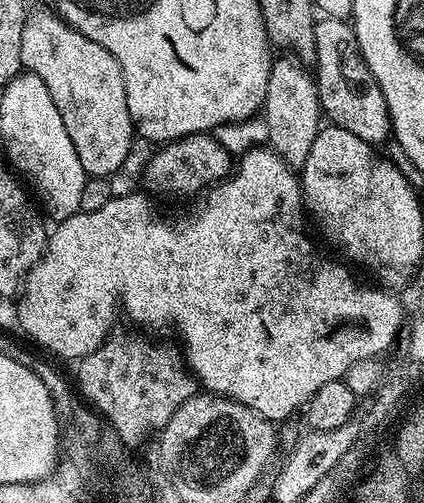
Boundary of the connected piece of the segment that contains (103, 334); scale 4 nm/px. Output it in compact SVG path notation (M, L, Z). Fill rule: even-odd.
M268 146L253 147L236 160L231 174L222 179L220 183L214 183L196 200L197 203L186 215L178 219L164 219L157 212L157 207L152 203L150 196L145 193L141 195L118 194L103 209L94 211L78 211L76 215L60 220L57 227L48 232L45 251L41 260L36 263L26 277L23 290L20 292L21 304L17 307L17 319L21 327L41 347L46 347L53 355L61 359L73 359L80 361L86 359L103 341L109 338L114 330L113 322L117 319L117 306L125 310L125 315L133 323L138 323L146 332L149 331L178 331L181 334L181 343L185 346L183 350L183 363L191 372L193 378L206 392L215 395L225 395L229 399L239 401L247 405L255 413L259 413L265 419L278 421L277 419L289 419L293 414L300 412L308 403L315 389L327 385L327 381L344 379L347 369L355 365L355 361L364 359L376 359L384 356L384 351L397 339L397 334L402 334L401 322L406 322L407 311L401 308L401 303L396 299L392 290L380 285L368 287L360 283L340 258L332 259L324 255L319 248L313 244L309 231L305 228L307 220L307 208L301 193L301 181L298 172L287 166L280 157Z

